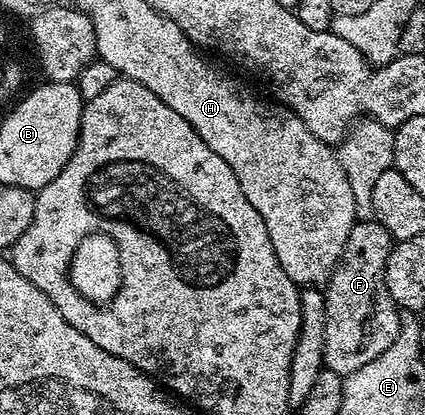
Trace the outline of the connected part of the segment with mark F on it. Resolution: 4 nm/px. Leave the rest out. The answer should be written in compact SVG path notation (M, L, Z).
M376 219L357 221L353 229L349 229L349 237L345 241L345 249L335 262L331 276L327 278L323 296L325 297L325 357L324 368L341 376L349 376L363 365L373 361L384 353L390 345L393 335L400 325L400 310L395 306L393 297L389 297L389 289L385 289L385 261L389 261L393 240L389 229Z

